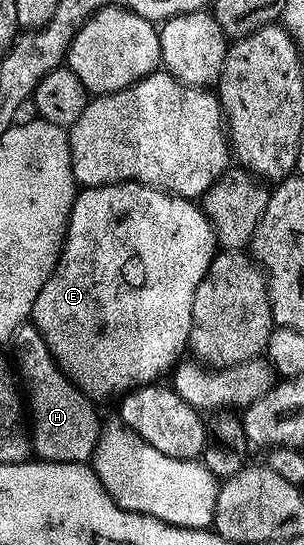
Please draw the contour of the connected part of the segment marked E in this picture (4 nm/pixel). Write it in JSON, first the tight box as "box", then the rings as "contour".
{"box":[30,184,219,402],"contour":[[[105,184],[95,188],[82,188],[74,197],[70,224],[66,228],[66,240],[62,243],[62,253],[58,259],[56,270],[44,282],[44,290],[36,298],[36,306],[32,306],[30,320],[38,333],[44,338],[55,362],[62,368],[62,373],[76,385],[85,396],[95,402],[101,402],[105,396],[121,397],[134,388],[143,388],[146,384],[153,384],[162,375],[169,373],[175,363],[176,354],[190,342],[192,330],[192,302],[196,294],[196,286],[204,282],[204,274],[208,274],[208,266],[214,261],[219,251],[218,235],[209,217],[202,211],[194,200],[186,200],[183,196],[173,196],[170,192],[162,192],[147,184]]]}

